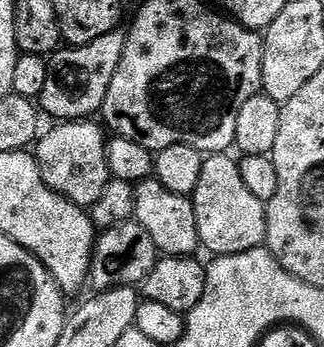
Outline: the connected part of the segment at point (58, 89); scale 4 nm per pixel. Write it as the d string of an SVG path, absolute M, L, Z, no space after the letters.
M116 28L107 36L99 36L99 40L91 40L86 46L58 49L51 58L47 84L43 84L40 109L57 118L53 120L85 120L96 115L103 100L107 100L107 88L111 88L111 76L115 76L115 68L119 68L124 47L125 34Z

